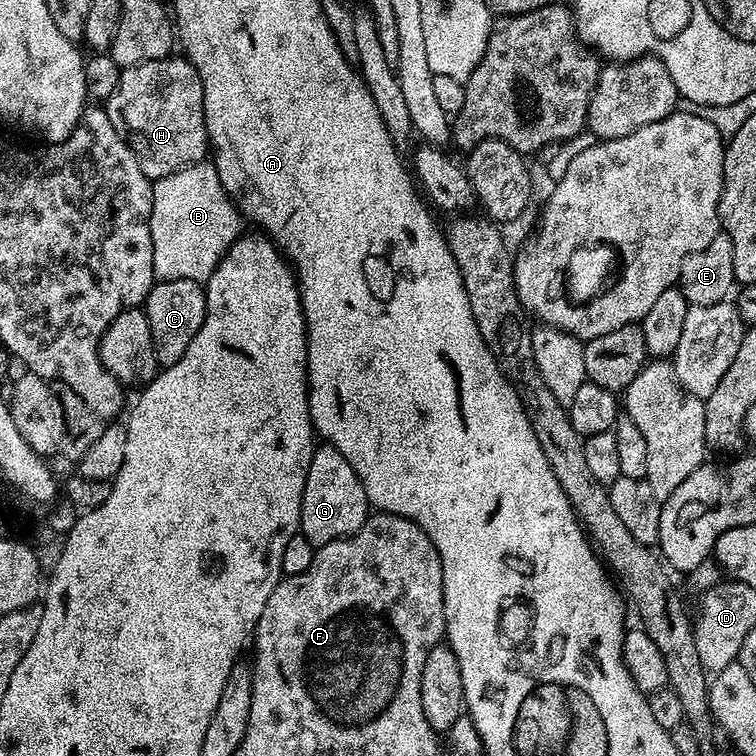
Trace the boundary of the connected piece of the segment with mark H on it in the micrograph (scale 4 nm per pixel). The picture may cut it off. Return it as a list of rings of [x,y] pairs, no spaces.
[[[186,58],[179,59],[151,60],[136,68],[123,69],[114,94],[110,94],[110,98],[106,101],[110,122],[114,125],[122,125],[131,143],[132,151],[135,152],[142,166],[142,174],[146,174],[153,182],[191,164],[201,163],[210,152],[208,143],[210,124],[204,110],[202,78],[198,78],[198,70],[194,70],[194,66]]]

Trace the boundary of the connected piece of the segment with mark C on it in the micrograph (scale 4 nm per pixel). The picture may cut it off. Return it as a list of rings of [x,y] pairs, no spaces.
[[[178,278],[153,283],[143,302],[144,313],[150,322],[150,334],[154,342],[154,354],[161,369],[174,366],[186,354],[186,346],[194,342],[194,334],[202,330],[206,318],[205,285],[199,280]]]

